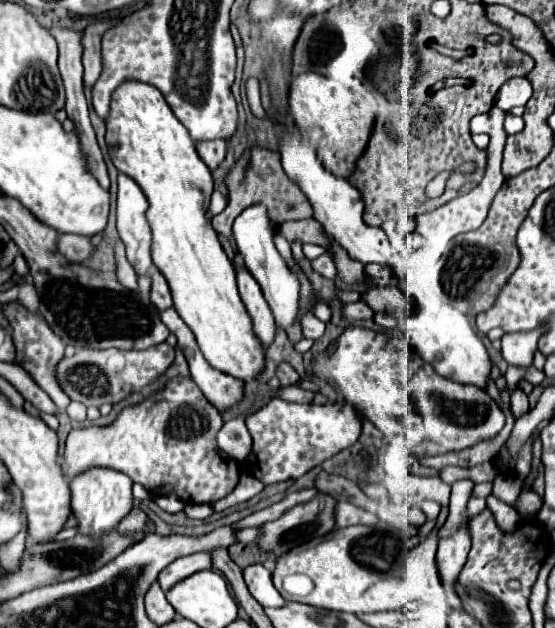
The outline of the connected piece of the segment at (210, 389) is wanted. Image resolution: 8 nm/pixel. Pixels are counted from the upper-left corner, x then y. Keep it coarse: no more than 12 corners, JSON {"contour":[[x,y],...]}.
{"contour":[[173,306],[161,320],[177,336],[191,378],[219,410],[243,396],[243,382],[213,368]]}

